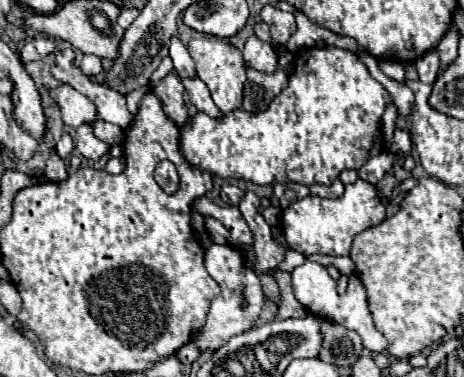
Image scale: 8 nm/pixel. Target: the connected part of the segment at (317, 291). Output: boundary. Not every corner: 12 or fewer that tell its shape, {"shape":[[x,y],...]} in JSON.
{"shape":[[294,268],[294,296],[318,318],[360,334],[364,348],[386,350],[366,290],[350,276],[340,296],[328,270]]}

